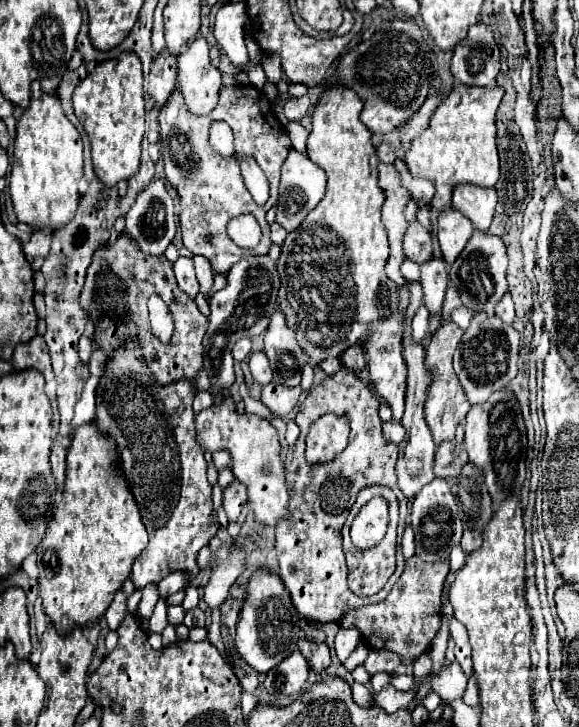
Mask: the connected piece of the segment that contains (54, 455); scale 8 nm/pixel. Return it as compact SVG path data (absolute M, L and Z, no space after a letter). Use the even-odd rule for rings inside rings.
M55 445L51 449L51 467L53 467L53 477L57 483L57 489L63 489L63 481L65 481L65 449L61 445Z

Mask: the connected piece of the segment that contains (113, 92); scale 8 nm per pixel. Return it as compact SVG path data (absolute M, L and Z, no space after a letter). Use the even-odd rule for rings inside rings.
M125 51L121 57L107 59L75 87L73 109L91 139L93 169L103 185L115 187L139 169L141 139L145 133L145 101L141 61L135 53Z

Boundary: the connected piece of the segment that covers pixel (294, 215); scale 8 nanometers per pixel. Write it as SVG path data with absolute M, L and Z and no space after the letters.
M289 151L283 167L281 167L281 185L279 185L279 201L277 201L277 223L285 227L287 231L295 231L303 219L309 215L309 211L315 209L315 205L323 199L325 195L325 171L315 165L305 153Z

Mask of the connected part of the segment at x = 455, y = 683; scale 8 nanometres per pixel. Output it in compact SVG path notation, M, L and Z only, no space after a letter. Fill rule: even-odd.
M449 663L433 679L431 687L433 687L433 691L437 691L441 701L451 704L463 697L465 689L467 689L467 675L461 671L459 663Z

